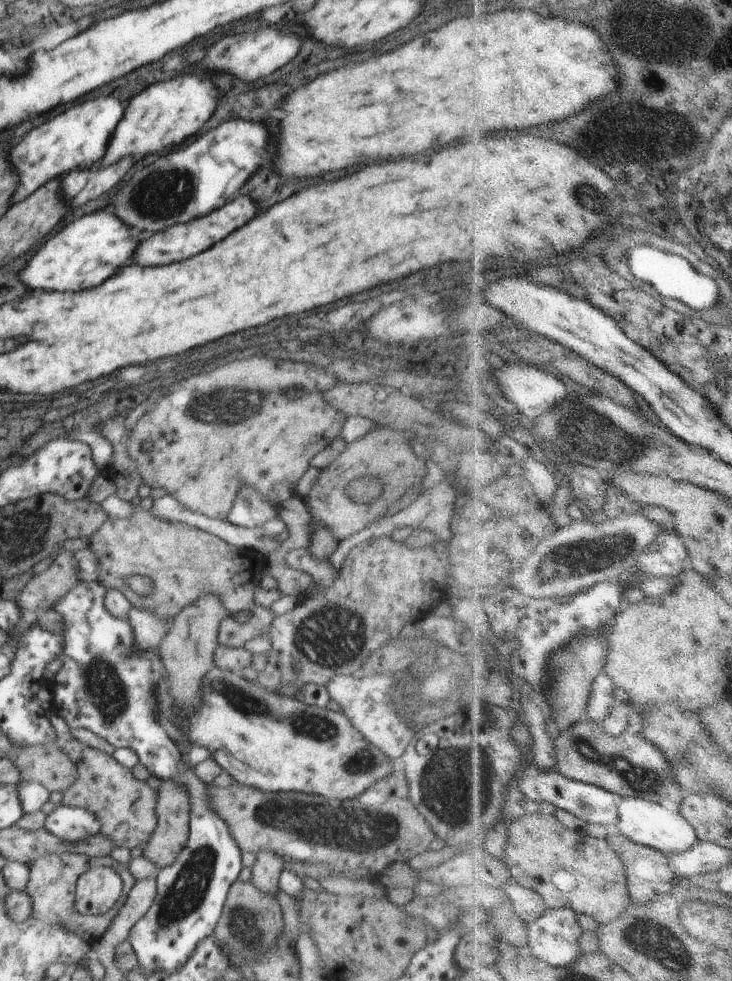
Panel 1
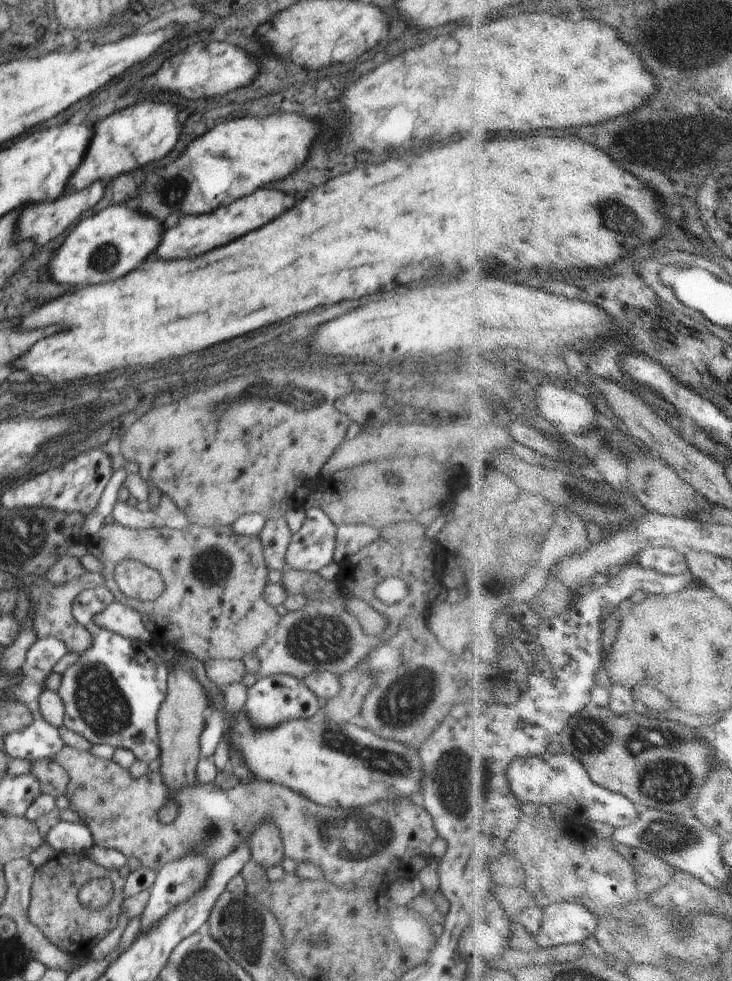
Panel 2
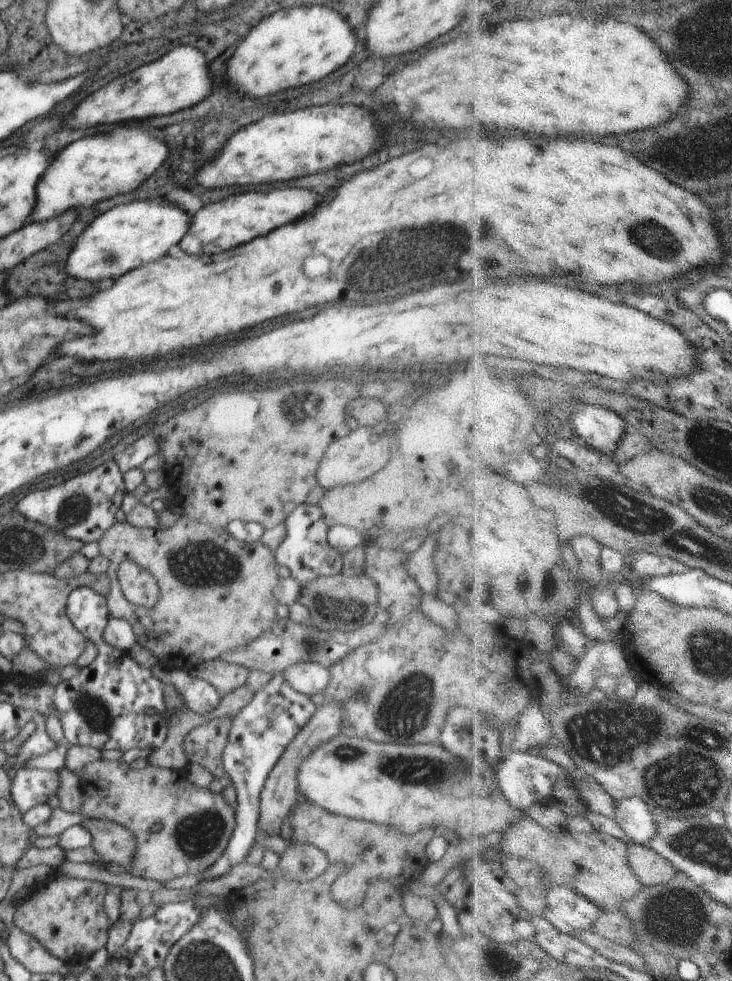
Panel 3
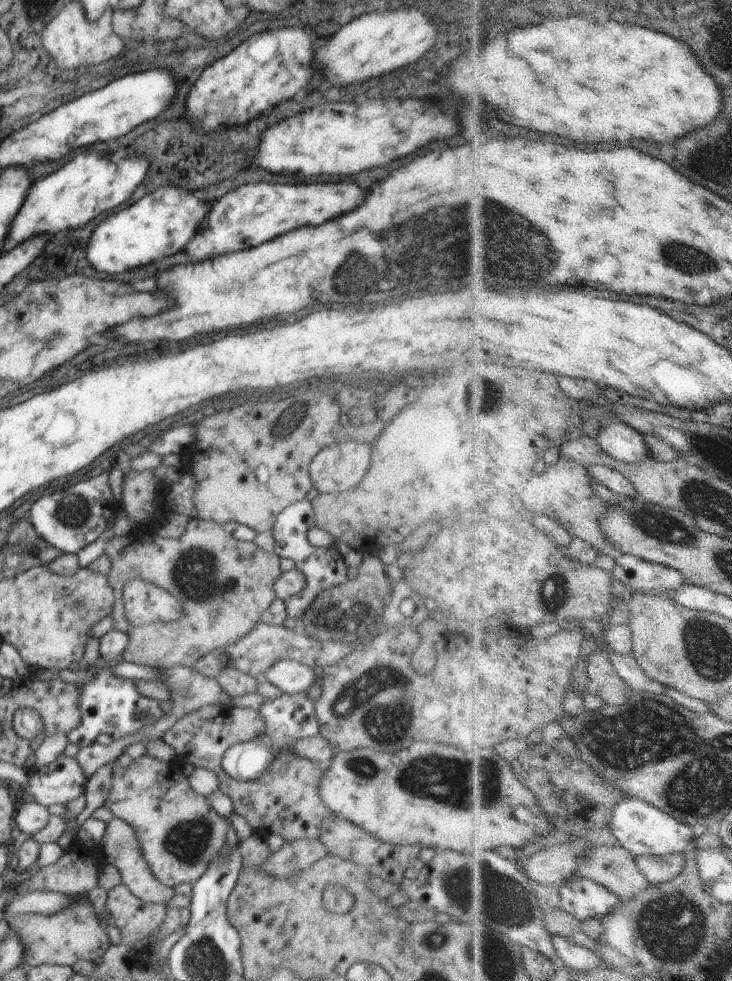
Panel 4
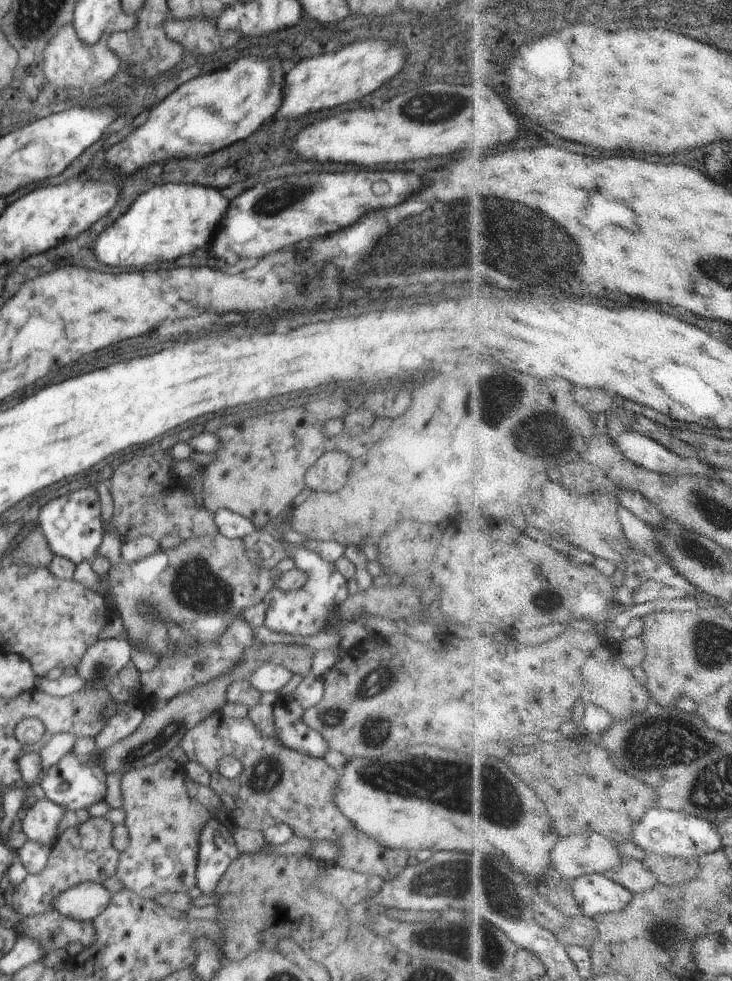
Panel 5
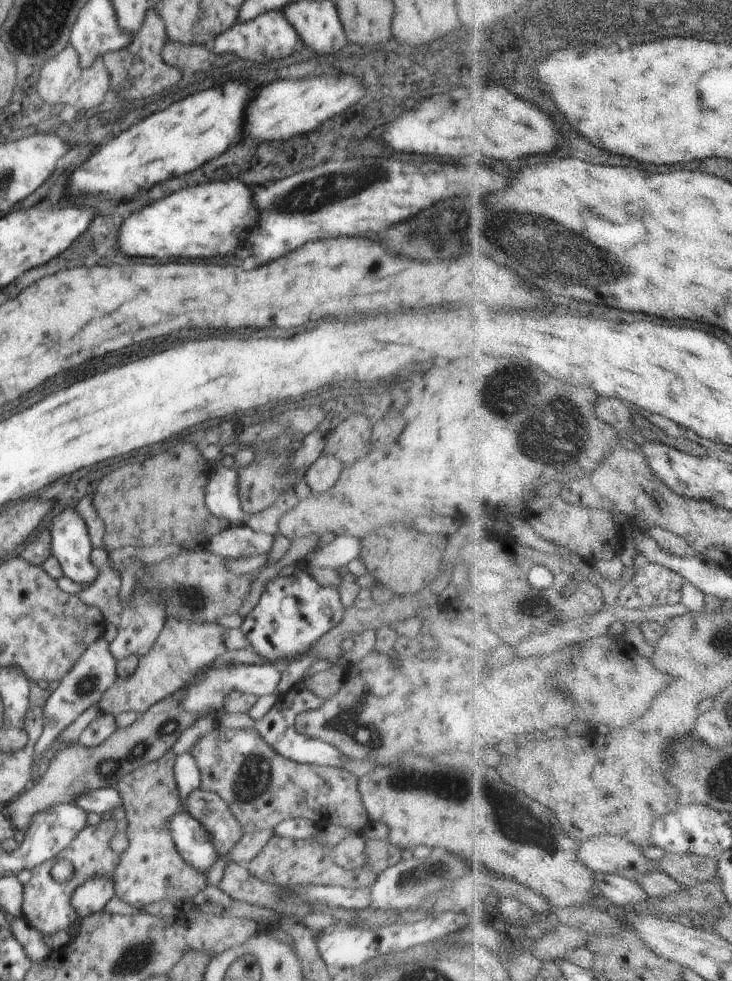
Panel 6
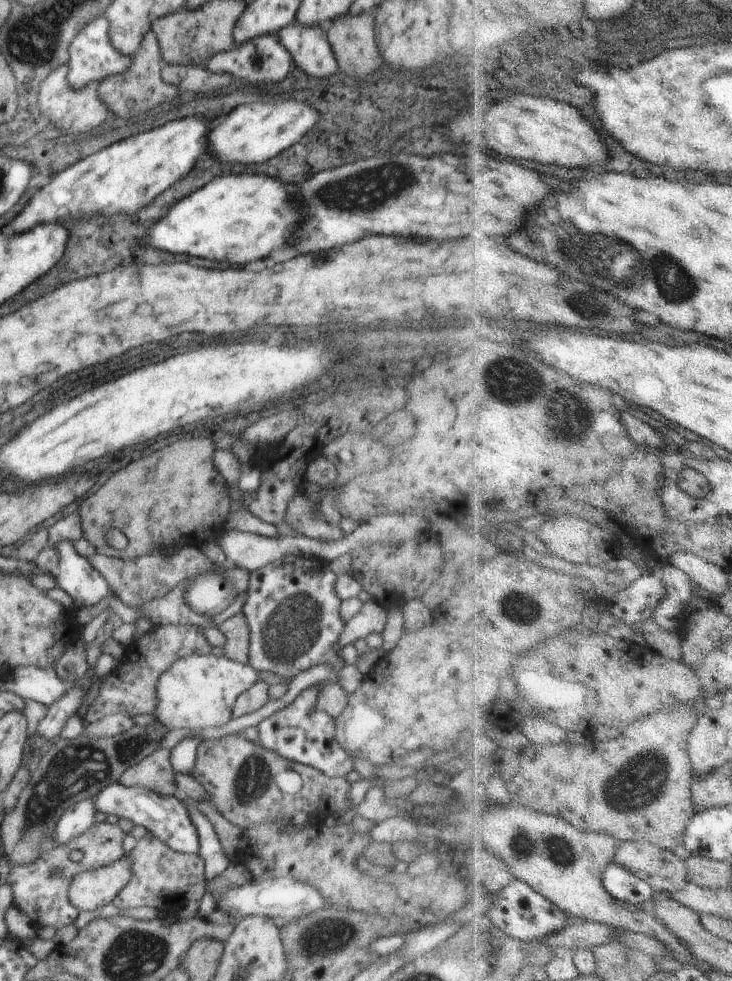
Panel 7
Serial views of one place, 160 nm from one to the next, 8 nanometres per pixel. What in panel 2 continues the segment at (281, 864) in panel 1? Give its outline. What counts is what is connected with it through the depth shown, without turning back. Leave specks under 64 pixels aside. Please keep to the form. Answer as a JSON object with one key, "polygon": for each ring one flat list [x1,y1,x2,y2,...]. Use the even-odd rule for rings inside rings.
{"polygon":[[260,821,249,838,252,858,264,869,280,865,284,857,281,829,272,821]]}

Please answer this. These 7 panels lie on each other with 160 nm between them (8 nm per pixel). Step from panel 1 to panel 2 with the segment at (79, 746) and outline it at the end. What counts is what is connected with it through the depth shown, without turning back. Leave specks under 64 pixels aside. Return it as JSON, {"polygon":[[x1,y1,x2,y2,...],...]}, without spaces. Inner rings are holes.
{"polygon":[[66,744,55,754,54,760,69,774,66,795,71,802,70,808,83,818,95,844,104,848,115,848,127,859,134,856,140,860,142,867,153,870,155,874,165,864,188,857,191,853,203,855,212,862,226,858,246,837,250,838,262,820,272,821,281,829,284,856,296,862,309,861,310,864,321,865,325,874,330,872,330,864,334,864,334,860,342,860,342,856,338,855,338,848,365,858,388,847,392,838,390,824,434,824,434,819,430,820,430,816,426,816,426,812,418,808,418,801,414,802,414,808,402,808,402,812,399,812,396,805,377,805,372,809,346,811,316,804,278,783,260,784,258,779,245,784,239,782,230,790,223,790,212,783,203,785,194,782,177,791,171,791,158,769,151,769,140,778,134,779,128,769,122,768,113,759,96,757,88,751,82,752],[169,799,175,799,180,806,180,813,175,822,164,824,159,820,159,810]]}

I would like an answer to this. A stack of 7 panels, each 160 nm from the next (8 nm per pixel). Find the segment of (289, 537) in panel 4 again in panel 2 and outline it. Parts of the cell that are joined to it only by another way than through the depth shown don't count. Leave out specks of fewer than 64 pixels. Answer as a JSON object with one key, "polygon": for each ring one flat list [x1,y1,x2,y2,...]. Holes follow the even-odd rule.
{"polygon":[[320,507,305,512,305,520,286,549,287,569,318,573,333,561,337,527]]}

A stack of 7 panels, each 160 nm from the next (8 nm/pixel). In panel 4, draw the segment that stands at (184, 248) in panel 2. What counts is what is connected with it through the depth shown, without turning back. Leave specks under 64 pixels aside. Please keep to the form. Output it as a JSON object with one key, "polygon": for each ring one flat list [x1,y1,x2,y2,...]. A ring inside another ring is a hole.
{"polygon":[[256,182,232,190,211,204,211,211,202,221,198,234,188,242,186,254,194,260,216,258,258,246,274,240,294,228,322,226,324,222,342,216,364,202,364,190,354,182,324,182,324,184,272,184]]}

